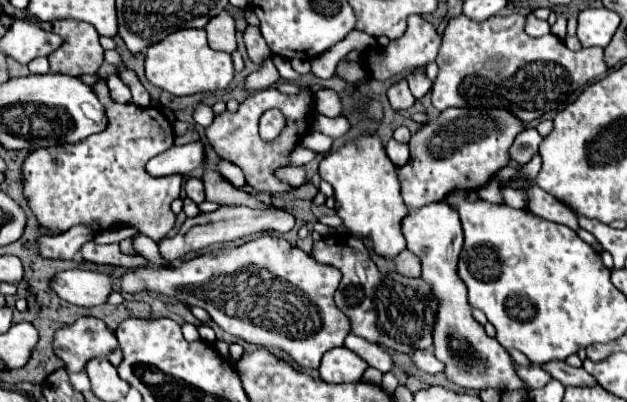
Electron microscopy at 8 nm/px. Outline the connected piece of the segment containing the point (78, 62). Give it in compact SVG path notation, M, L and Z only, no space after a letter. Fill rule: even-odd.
M27 18L29 22L39 24L43 30L53 32L63 38L63 44L49 54L49 72L81 76L97 74L103 64L103 48L99 44L99 34L91 24L77 20L57 20L57 22L39 22L37 18Z

